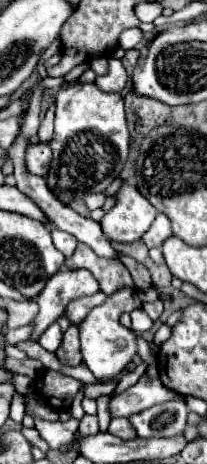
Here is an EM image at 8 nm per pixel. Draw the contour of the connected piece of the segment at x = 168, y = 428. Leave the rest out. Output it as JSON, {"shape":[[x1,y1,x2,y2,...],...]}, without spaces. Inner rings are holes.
{"shape":[[182,399,152,405,130,417,138,437,172,437,186,429,188,407]]}

